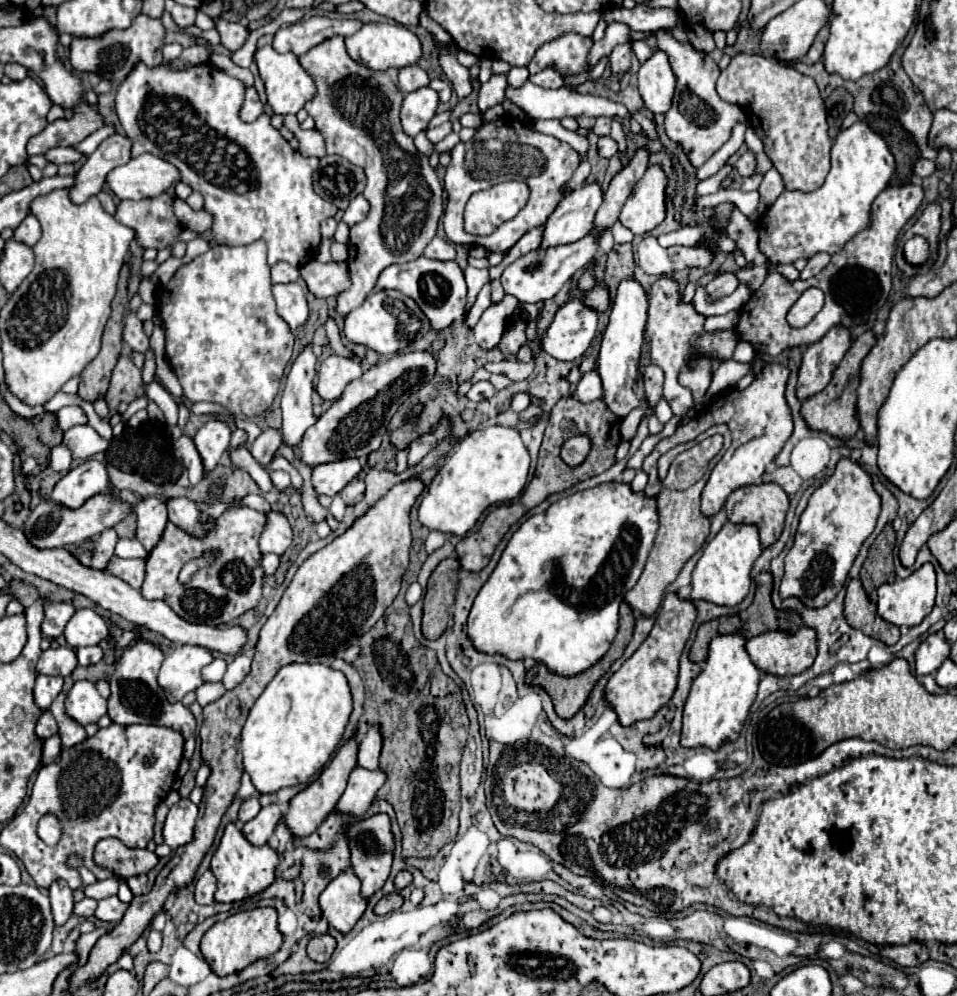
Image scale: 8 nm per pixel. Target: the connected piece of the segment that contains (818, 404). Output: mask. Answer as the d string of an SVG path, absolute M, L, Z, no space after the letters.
M874 331L862 333L852 343L848 353L844 355L842 363L834 371L834 377L826 385L826 389L822 389L820 393L812 395L810 399L806 399L802 403L802 417L806 417L806 423L810 425L810 429L826 431L826 433L830 433L834 437L842 437L842 439L848 439L848 437L852 437L858 431L860 421L858 421L858 409L856 409L856 389L860 385L860 365L862 365L864 357L868 355L868 351L872 349L874 343L876 343Z

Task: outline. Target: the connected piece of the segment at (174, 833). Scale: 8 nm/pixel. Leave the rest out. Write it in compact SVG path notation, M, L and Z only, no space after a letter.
M180 799L166 817L164 823L164 843L176 851L178 847L192 841L194 823L196 823L198 807L190 799Z

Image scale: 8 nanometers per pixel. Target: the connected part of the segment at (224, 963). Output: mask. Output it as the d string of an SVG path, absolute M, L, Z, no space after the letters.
M256 907L252 911L238 911L224 921L214 923L202 937L200 949L216 975L230 975L242 971L246 965L274 955L284 941L278 929L278 911L274 907Z

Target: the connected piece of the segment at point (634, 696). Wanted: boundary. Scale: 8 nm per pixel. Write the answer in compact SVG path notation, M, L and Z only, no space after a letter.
M676 593L664 597L662 609L656 615L656 623L638 651L624 661L624 665L608 679L606 699L612 709L618 713L622 725L632 725L640 719L650 719L662 705L666 705L678 685L678 663L684 651L684 645L690 637L692 625L696 621L698 609L694 601L680 599Z

